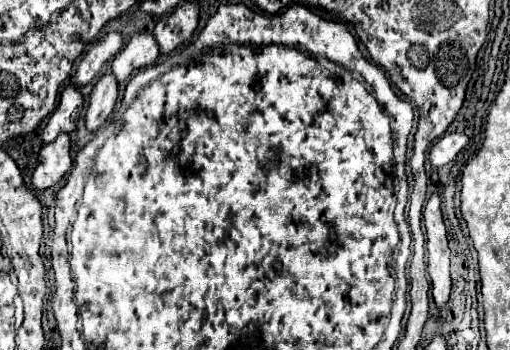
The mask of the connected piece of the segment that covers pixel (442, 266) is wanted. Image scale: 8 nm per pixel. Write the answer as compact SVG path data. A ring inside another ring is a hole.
M434 193L424 205L424 225L428 237L428 273L432 279L432 297L442 307L450 297L450 249L440 211L440 197Z

